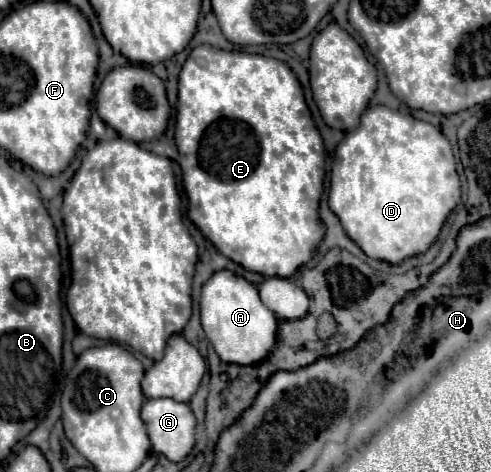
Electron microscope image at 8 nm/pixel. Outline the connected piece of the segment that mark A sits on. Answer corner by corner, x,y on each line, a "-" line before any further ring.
228,270
212,274
212,278
202,286
200,314
204,334
222,362
232,362
238,366
258,364
276,346
278,318
266,310
266,306
262,306
254,284

